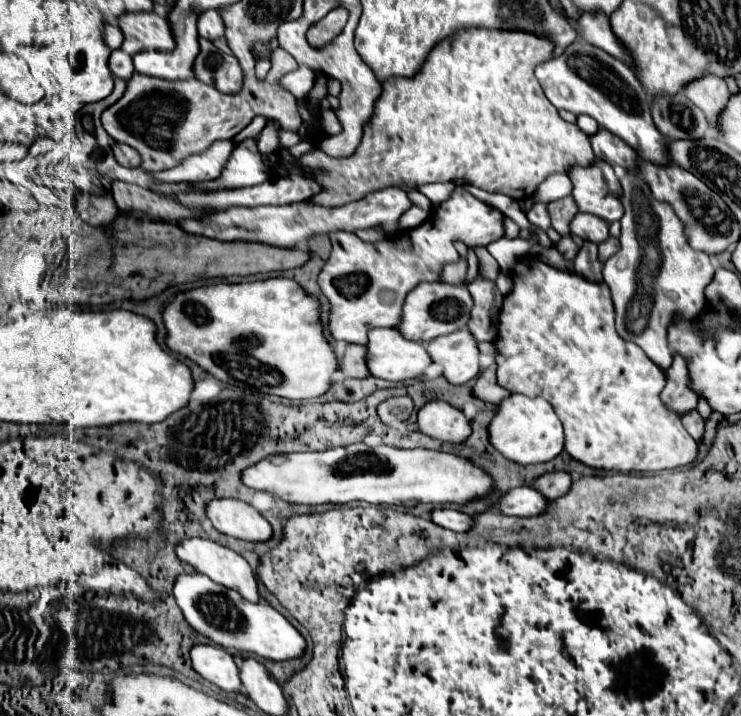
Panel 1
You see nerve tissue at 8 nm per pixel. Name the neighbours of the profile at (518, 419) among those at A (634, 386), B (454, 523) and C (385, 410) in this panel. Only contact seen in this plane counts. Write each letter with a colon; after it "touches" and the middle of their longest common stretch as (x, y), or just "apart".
A: touches (552, 408)
B: apart
C: apart

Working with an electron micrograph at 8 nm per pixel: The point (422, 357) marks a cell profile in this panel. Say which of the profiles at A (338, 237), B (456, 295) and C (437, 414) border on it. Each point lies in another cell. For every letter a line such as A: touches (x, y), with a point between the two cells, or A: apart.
A: touches (375, 328)
B: touches (408, 337)
C: apart

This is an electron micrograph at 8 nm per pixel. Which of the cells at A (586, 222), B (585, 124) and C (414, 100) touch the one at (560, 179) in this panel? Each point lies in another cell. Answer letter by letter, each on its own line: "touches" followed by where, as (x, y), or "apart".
A: apart
B: apart
C: touches (545, 180)

